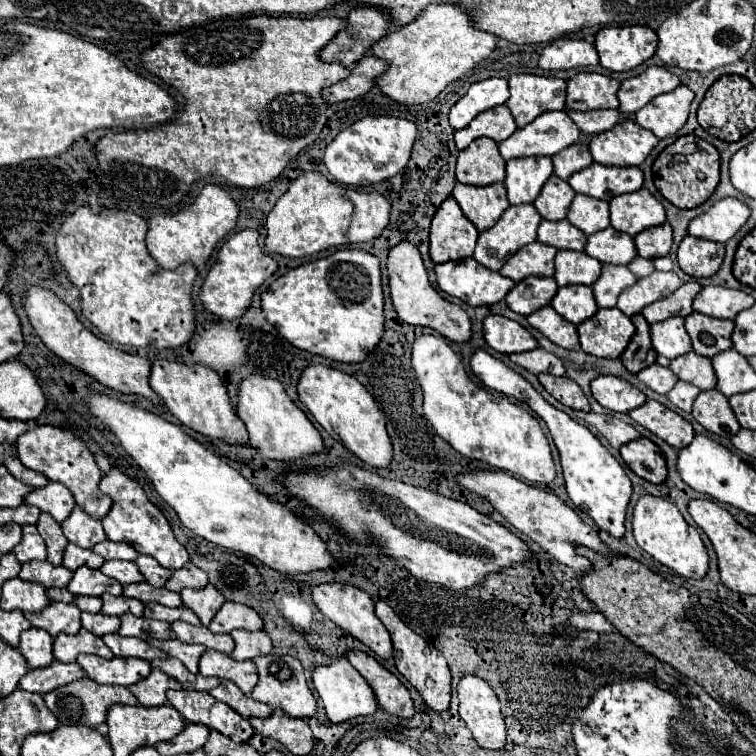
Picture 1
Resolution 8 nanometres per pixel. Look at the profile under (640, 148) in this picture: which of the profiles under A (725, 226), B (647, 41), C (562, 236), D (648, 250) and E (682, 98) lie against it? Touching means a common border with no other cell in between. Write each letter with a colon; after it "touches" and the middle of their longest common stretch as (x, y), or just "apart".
A: apart
B: apart
C: apart
D: apart
E: touches (647, 129)

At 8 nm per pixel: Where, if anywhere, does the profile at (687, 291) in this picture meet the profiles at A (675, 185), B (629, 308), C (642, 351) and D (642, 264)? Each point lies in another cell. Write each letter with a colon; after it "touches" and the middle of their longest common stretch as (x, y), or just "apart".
A: apart
B: touches (661, 298)
C: touches (645, 318)
D: apart

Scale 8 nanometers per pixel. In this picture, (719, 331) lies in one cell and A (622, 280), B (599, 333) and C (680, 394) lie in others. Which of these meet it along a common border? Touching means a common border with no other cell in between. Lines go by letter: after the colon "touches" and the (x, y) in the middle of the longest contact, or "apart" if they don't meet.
A: apart
B: apart
C: apart

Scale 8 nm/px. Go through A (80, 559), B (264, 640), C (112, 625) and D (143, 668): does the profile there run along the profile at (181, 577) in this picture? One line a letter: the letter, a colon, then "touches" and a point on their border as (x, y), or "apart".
A: apart
B: apart
C: apart
D: apart

